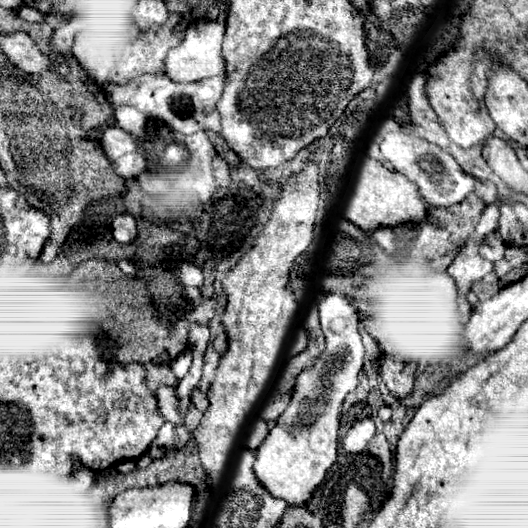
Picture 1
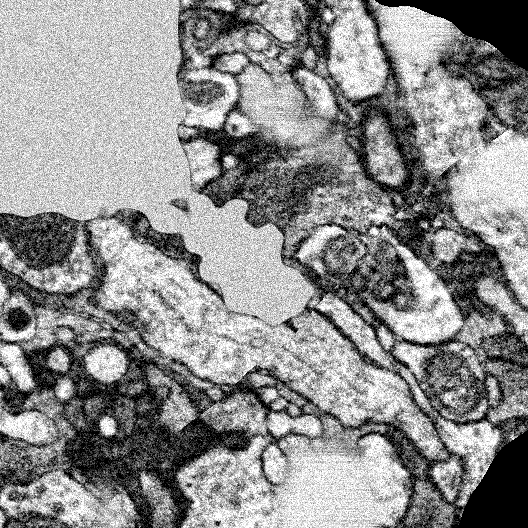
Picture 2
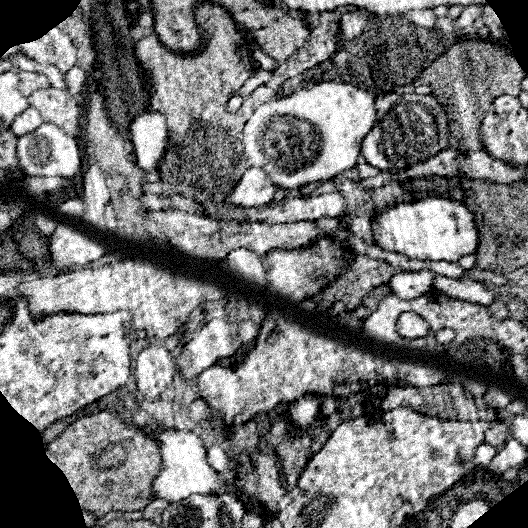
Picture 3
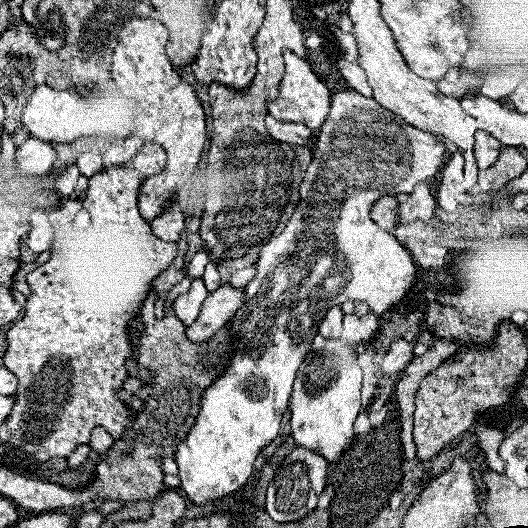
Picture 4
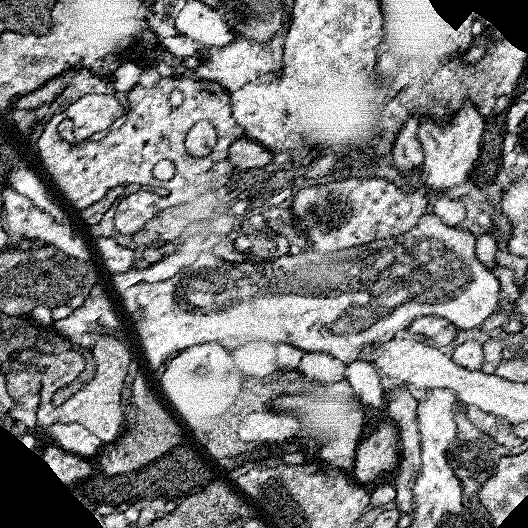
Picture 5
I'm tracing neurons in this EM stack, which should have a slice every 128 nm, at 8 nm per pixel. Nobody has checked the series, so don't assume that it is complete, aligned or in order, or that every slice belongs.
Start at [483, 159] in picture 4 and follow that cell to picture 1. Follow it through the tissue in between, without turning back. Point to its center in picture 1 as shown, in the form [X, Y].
[485, 190]

